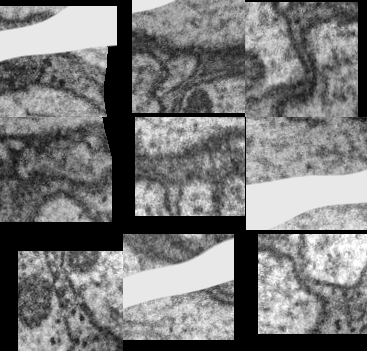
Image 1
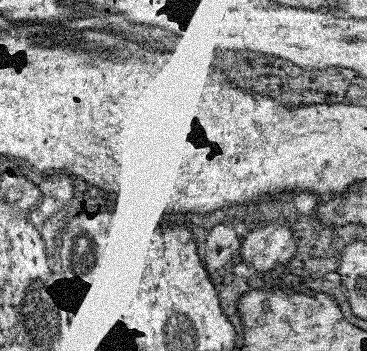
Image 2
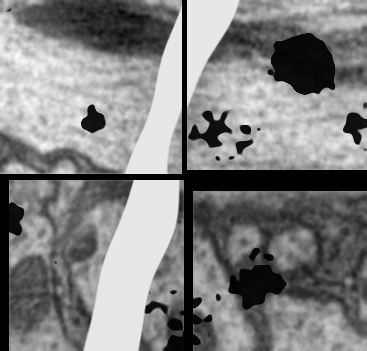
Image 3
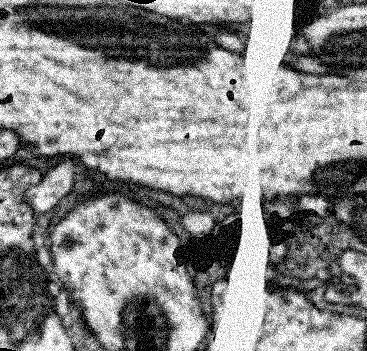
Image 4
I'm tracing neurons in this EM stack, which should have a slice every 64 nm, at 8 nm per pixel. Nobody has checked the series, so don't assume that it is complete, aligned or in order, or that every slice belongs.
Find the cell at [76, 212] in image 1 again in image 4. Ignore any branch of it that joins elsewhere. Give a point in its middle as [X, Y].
[357, 281]

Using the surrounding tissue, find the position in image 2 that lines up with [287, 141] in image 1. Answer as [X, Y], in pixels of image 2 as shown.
[66, 77]

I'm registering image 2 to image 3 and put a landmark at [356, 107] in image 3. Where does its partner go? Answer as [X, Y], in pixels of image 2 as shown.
[342, 122]

